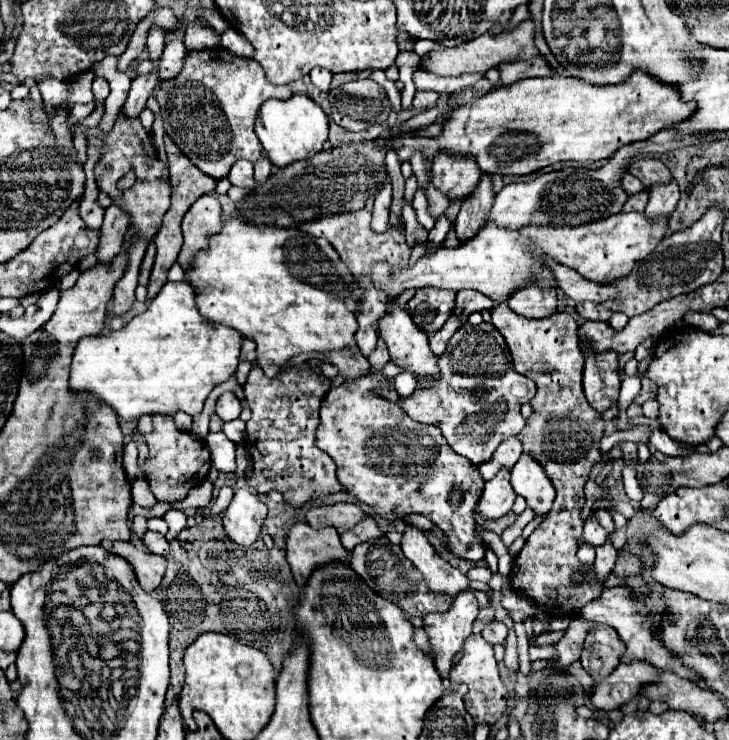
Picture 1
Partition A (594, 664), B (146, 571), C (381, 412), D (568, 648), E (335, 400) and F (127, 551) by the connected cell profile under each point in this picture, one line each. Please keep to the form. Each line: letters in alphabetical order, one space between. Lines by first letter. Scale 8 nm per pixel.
A
B F
C E
D

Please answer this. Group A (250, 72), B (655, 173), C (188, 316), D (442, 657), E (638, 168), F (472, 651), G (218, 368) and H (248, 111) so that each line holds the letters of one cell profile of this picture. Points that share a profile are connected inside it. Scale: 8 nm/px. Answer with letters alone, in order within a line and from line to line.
A H
B E
C G
D
F

